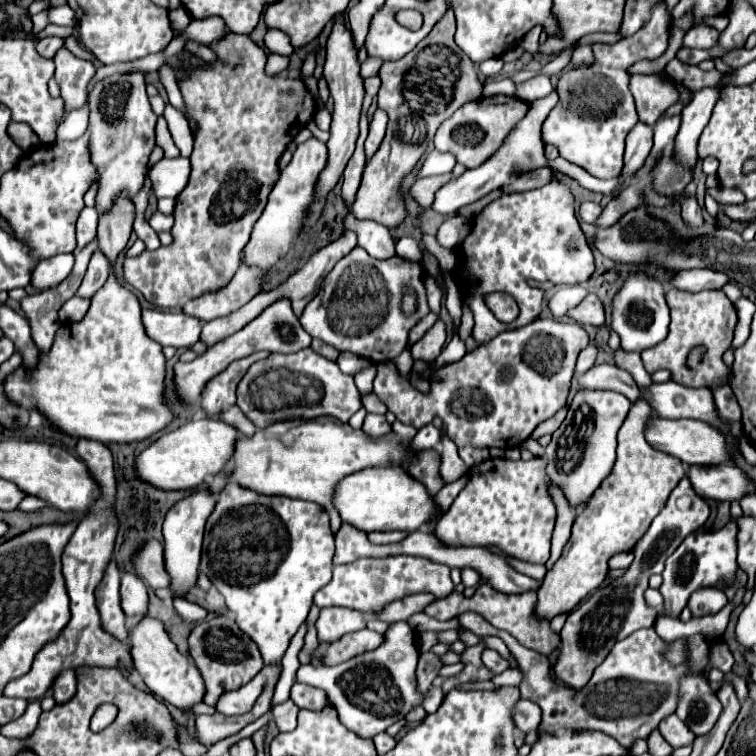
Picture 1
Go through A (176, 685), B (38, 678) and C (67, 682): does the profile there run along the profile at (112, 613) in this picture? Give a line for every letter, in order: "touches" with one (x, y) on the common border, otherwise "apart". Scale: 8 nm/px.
A: touches (128, 634)
B: touches (98, 610)
C: apart

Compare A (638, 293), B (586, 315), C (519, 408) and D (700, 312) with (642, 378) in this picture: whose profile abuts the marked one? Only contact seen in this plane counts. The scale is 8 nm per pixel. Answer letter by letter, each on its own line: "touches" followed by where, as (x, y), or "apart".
A: touches (630, 350)
B: apart
C: apart
D: touches (643, 365)

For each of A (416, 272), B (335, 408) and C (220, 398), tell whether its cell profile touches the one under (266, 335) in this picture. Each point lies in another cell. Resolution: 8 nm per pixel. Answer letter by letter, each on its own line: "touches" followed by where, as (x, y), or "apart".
A: touches (303, 329)
B: touches (290, 353)
C: touches (227, 366)

